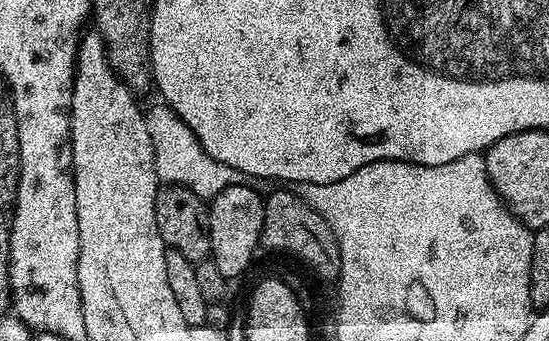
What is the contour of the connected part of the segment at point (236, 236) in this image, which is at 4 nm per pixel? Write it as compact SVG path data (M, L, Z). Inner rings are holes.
M247 184L227 186L209 202L209 232L211 233L210 257L217 264L217 268L228 280L234 280L238 274L247 270L255 249L260 249L263 237L263 204L255 190L250 190Z

